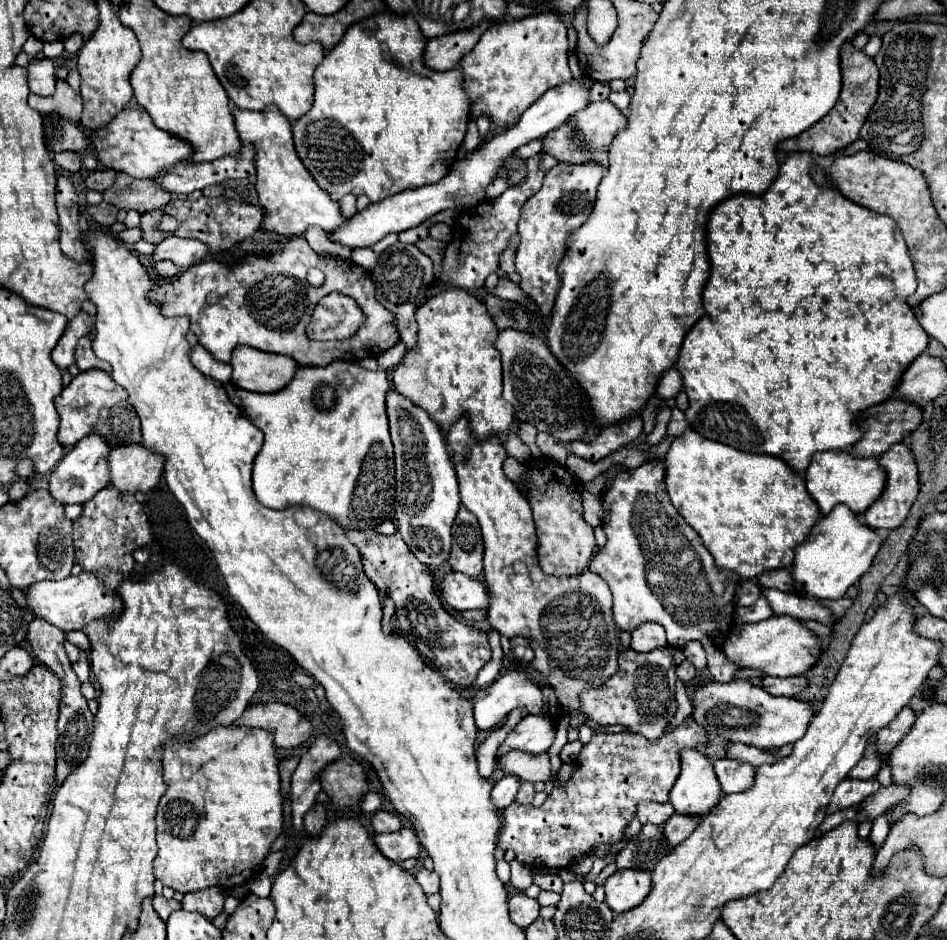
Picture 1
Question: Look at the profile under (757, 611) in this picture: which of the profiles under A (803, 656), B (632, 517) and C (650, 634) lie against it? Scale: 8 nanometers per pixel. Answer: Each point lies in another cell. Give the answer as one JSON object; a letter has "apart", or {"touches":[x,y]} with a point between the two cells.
{"A":{"touches":[754,622]},"B":{"touches":[733,615]},"C":"apart"}

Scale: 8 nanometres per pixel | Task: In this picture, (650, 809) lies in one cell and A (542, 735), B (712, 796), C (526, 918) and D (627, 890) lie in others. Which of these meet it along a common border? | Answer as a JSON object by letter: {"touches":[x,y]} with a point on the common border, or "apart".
{"A":"apart","B":{"touches":[672,806]},"C":"apart","D":"apart"}

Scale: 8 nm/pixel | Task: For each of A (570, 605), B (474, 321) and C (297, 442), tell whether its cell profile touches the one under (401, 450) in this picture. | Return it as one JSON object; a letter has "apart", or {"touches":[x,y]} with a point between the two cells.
{"A":{"touches":[454,469]},"B":{"touches":[421,409]},"C":{"touches":[392,452]}}

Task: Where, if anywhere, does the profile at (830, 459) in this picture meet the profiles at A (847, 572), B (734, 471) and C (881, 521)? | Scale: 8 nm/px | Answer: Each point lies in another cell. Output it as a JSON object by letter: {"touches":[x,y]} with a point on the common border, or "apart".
{"A":{"touches":[846,506]},"B":{"touches":[811,496]},"C":{"touches":[882,487]}}

